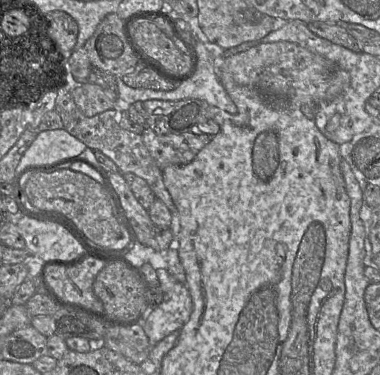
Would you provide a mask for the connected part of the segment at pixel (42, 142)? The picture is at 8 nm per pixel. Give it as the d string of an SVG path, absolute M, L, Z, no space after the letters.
M64 128L40 131L16 168L16 180L26 169L47 166L66 157L80 156L86 148L83 142Z

